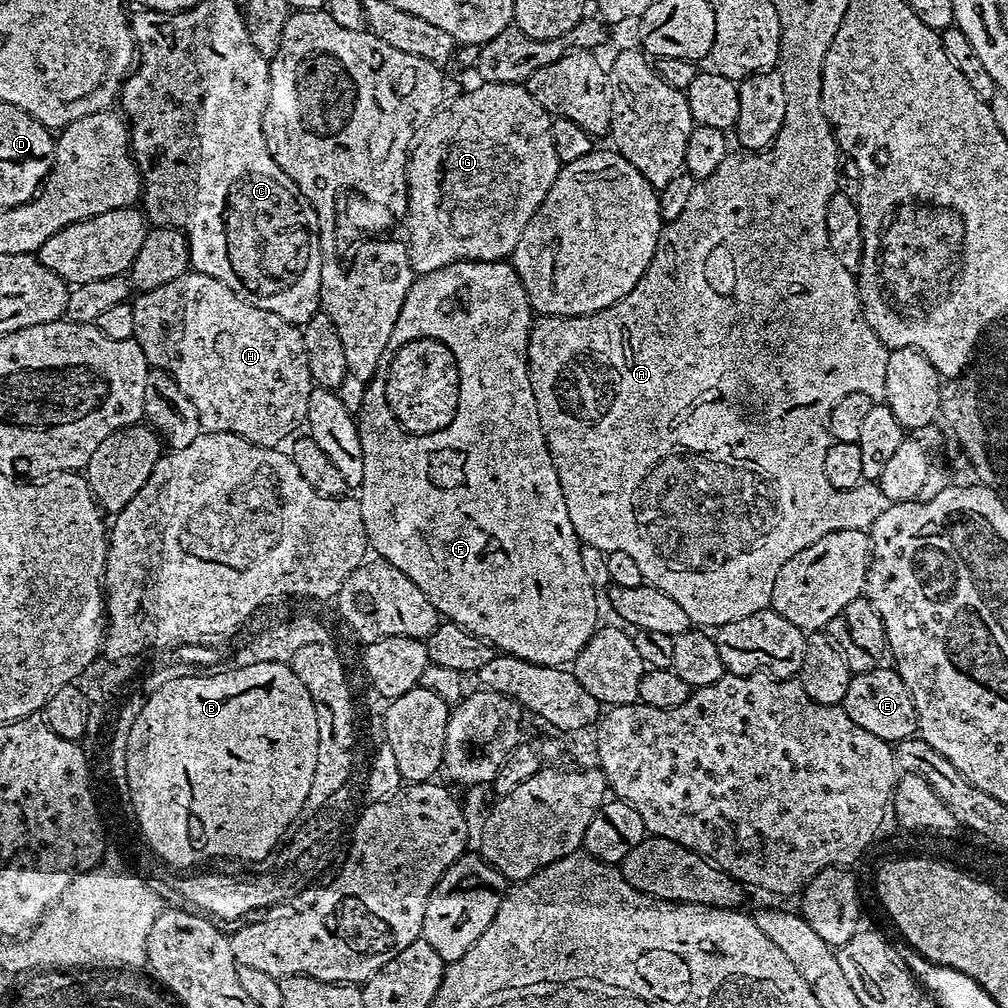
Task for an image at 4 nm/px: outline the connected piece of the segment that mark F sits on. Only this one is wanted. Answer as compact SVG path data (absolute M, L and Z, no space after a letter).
M459 260L441 272L424 274L419 279L409 288L396 323L395 339L404 341L395 345L396 353L394 348L383 373L384 381L376 378L367 385L363 412L358 416L362 454L366 462L364 487L359 489L358 503L371 551L377 552L380 555L377 557L383 563L402 570L402 574L406 574L406 578L410 578L410 582L414 582L414 586L418 586L418 590L422 590L422 594L434 602L445 621L487 640L501 653L551 668L571 665L598 630L598 592L590 586L582 571L582 545L570 522L566 498L558 482L558 470L552 461L552 451L548 448L542 422L538 418L538 402L532 389L532 374L528 369L528 340L532 337L534 327L534 309L528 300L528 291L511 263L502 260Z

